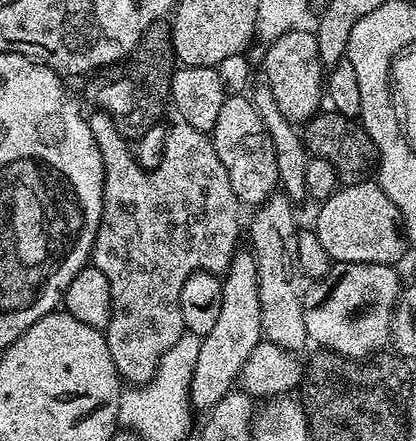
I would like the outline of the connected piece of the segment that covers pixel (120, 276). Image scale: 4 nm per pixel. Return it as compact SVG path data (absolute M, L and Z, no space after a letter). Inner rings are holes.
M105 110L95 111L99 112L92 113L90 111L87 119L91 126L91 134L95 138L95 146L99 146L99 154L103 158L105 205L101 215L101 225L93 243L91 264L92 267L103 270L103 275L105 275L107 282L111 286L111 318L109 319L109 325L103 330L105 341L107 342L107 350L111 350L111 358L115 362L117 372L121 375L122 381L128 382L133 386L140 386L146 384L157 372L157 366L161 363L163 354L167 354L167 350L171 350L171 346L175 346L175 342L179 342L179 338L186 335L187 329L183 322L181 307L179 306L179 294L183 290L183 282L187 282L187 278L191 278L191 274L196 272L212 272L214 274L228 272L233 261L233 255L239 250L237 239L240 236L242 239L243 236L243 220L241 224L243 205L237 199L235 190L231 190L231 178L227 178L227 170L223 170L223 162L219 162L219 154L215 154L215 146L212 139L206 133L195 130L195 126L187 126L180 122L175 123L170 131L168 153L163 154L163 162L159 162L159 166L155 170L147 172L128 157L128 153L125 150L129 147L130 141L119 134L112 115Z

